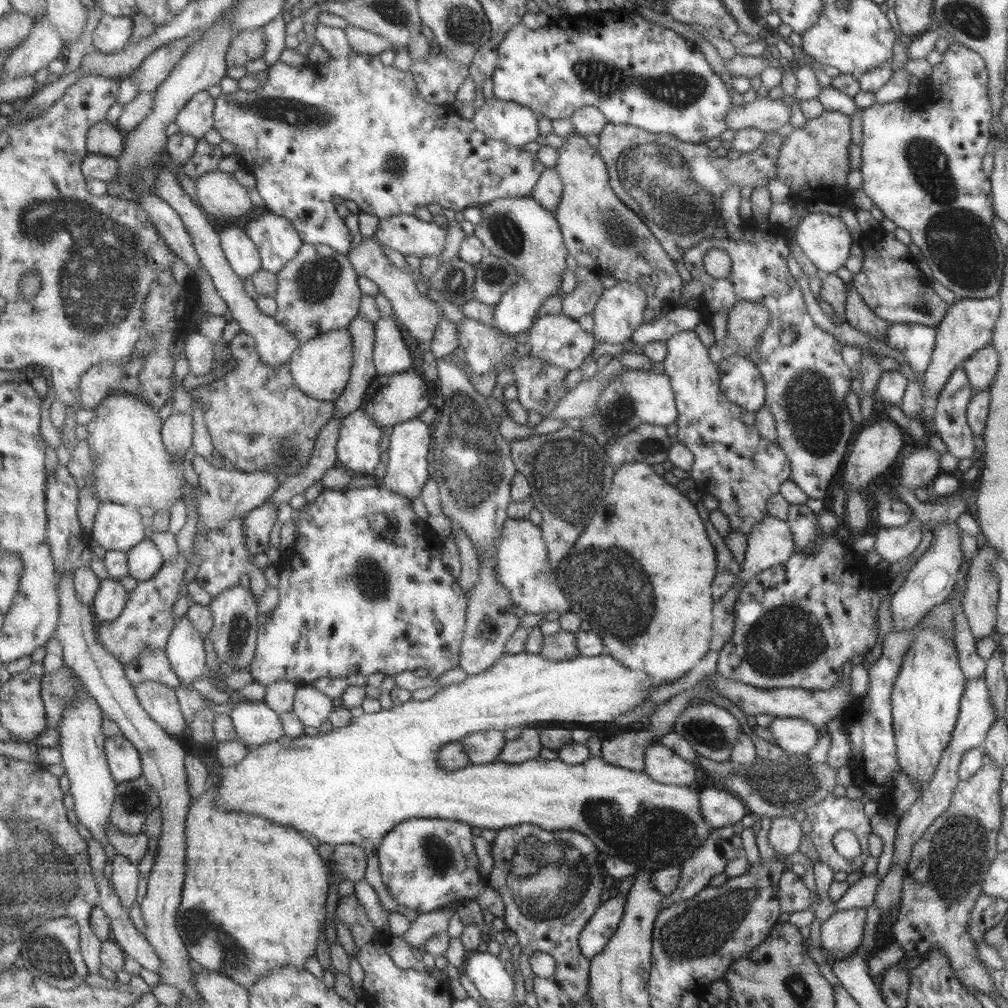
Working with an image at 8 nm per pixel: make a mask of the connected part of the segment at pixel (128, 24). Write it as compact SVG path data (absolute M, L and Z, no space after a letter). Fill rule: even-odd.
M104 12L94 32L94 44L104 54L118 54L128 48L128 42L136 30L133 16L114 16Z

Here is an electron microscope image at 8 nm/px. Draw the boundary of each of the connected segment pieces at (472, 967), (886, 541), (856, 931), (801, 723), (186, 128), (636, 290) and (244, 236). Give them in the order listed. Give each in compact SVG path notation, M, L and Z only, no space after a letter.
M474 951L468 956L466 973L489 1002L516 1003L516 979L506 968L506 961L490 952Z
M914 518L900 528L883 528L878 530L876 536L875 553L879 554L882 560L889 563L906 561L920 544L923 535L923 526L917 523Z
M854 908L832 914L821 924L820 938L823 954L830 963L857 954L864 940L867 910Z
M773 718L768 728L780 748L805 757L808 757L821 736L815 724L801 718Z
M208 91L201 92L182 110L177 118L177 124L181 131L201 141L211 130L215 129L216 110L217 98L214 98Z
M616 281L614 286L605 289L591 313L595 322L594 338L599 343L622 344L632 341L634 330L638 330L645 322L646 303L646 291L638 283Z
M231 225L221 232L224 250L234 270L244 278L253 279L264 269L261 250L248 231Z

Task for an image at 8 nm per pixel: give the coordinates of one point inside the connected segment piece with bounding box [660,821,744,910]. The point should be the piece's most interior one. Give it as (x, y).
(724, 844)

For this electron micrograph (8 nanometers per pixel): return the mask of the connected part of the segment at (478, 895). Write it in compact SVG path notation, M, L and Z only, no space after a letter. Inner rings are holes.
M415 818L404 821L385 836L385 841L377 850L387 889L400 905L421 914L434 912L456 903L476 901L482 910L489 910L496 917L505 917L507 912L505 899L490 882L486 882L480 870L476 837L474 826L467 822L443 818Z

